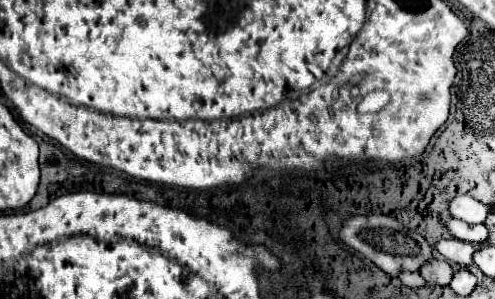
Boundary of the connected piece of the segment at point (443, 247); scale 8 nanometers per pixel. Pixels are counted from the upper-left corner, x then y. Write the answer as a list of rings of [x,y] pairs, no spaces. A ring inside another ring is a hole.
[[[440,239],[434,249],[450,263],[458,263],[462,267],[468,267],[474,263],[474,245],[458,241],[458,239]]]

